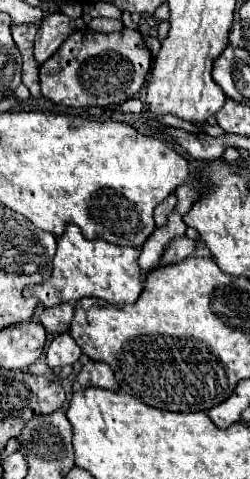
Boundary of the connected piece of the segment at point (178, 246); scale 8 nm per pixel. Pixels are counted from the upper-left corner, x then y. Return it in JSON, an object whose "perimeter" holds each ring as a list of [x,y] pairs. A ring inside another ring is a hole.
{"perimeter":[[[176,237],[168,249],[162,255],[162,265],[172,265],[172,263],[180,263],[186,257],[190,257],[196,249],[196,241],[188,239],[188,237]]]}

